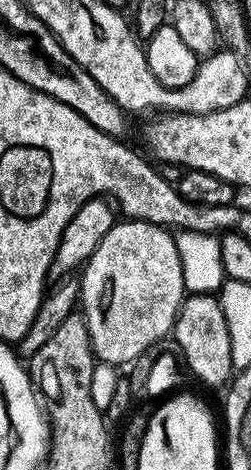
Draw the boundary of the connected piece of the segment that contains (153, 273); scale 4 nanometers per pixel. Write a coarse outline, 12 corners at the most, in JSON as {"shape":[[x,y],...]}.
{"shape":[[122,219],[79,272],[102,364],[161,344],[187,295],[174,233]]}

